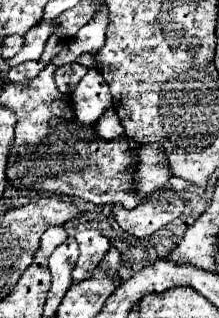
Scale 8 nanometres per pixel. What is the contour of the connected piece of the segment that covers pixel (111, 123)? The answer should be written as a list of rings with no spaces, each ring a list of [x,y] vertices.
[[[106,109],[102,113],[102,117],[94,123],[94,131],[102,139],[118,139],[120,135],[124,135],[124,127],[114,109]]]

